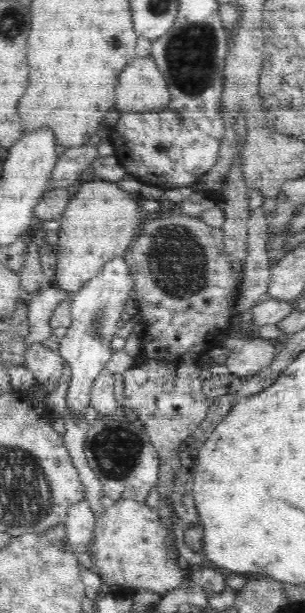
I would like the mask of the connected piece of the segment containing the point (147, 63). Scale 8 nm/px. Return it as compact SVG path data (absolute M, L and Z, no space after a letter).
M146 56L136 57L134 61L130 61L130 65L126 65L126 69L122 69L115 87L115 98L114 109L119 111L120 115L139 113L147 116L149 112L157 112L168 105L171 95L156 62L151 56Z

